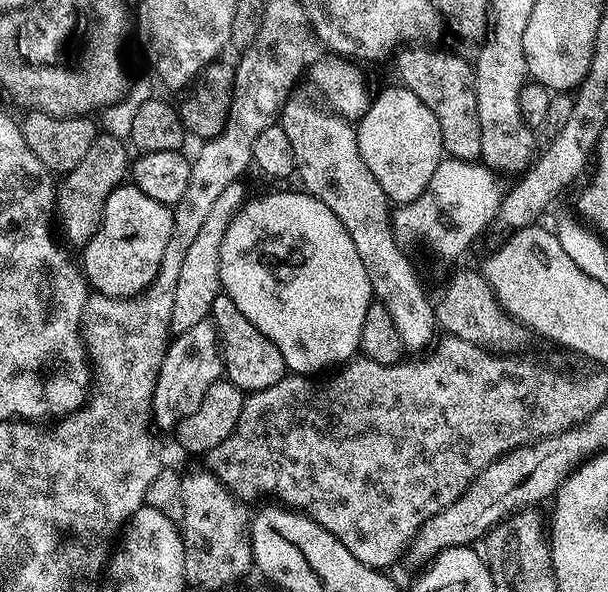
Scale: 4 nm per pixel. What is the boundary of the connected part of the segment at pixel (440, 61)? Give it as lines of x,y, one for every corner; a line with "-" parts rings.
407,45
401,49
393,57
399,81
436,116
444,154
457,161
475,161
481,154
481,123
477,115
472,62
447,49
434,49
431,45

